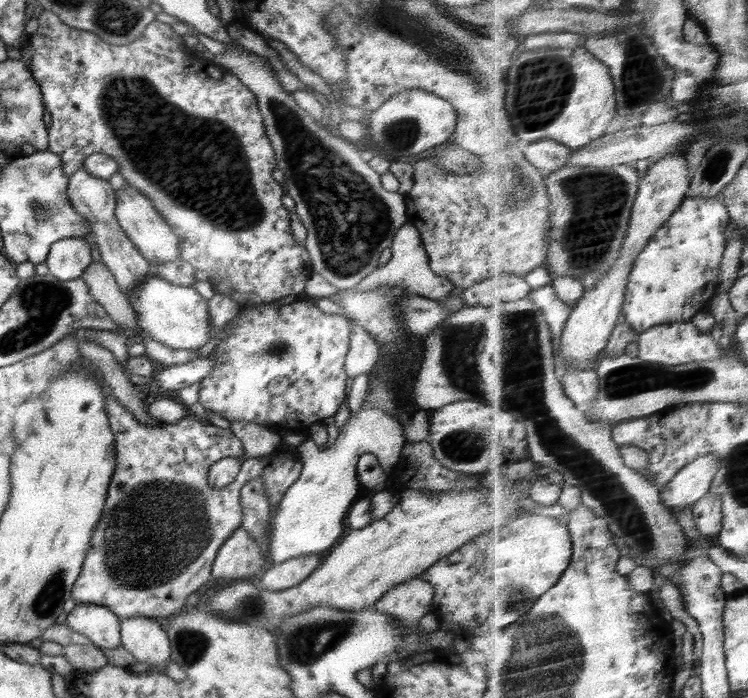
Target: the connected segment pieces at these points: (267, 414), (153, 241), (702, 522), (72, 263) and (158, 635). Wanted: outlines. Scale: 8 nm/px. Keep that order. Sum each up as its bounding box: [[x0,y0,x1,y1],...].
[[198,297,351,431],[115,185,180,264],[691,492,724,540],[43,236,92,282],[120,616,171,673]]

